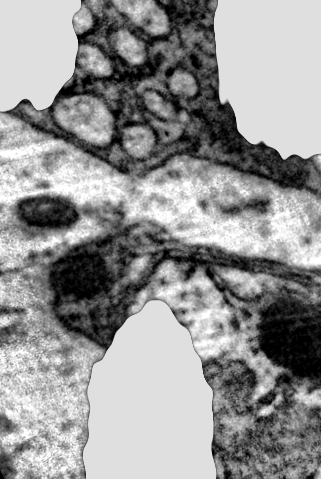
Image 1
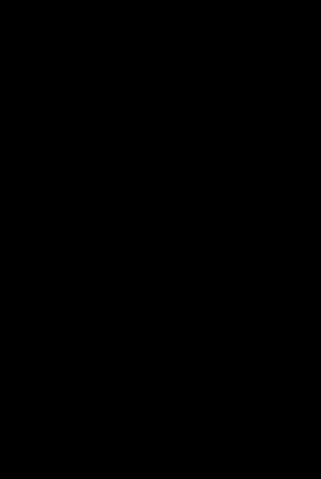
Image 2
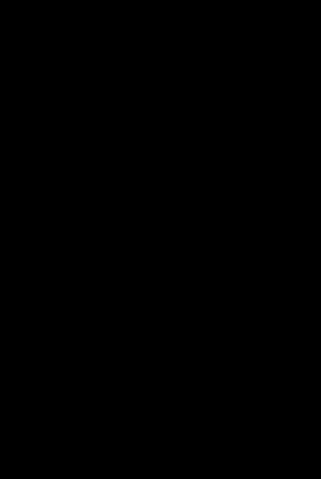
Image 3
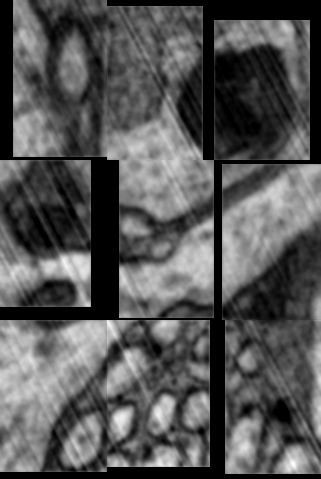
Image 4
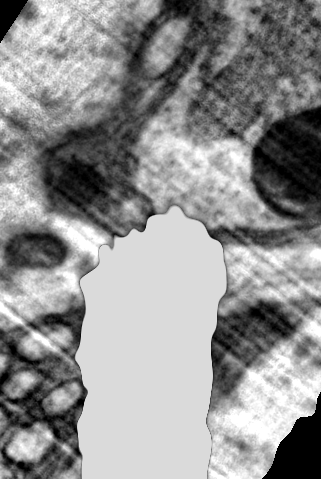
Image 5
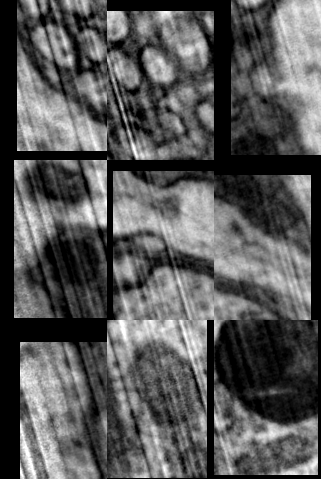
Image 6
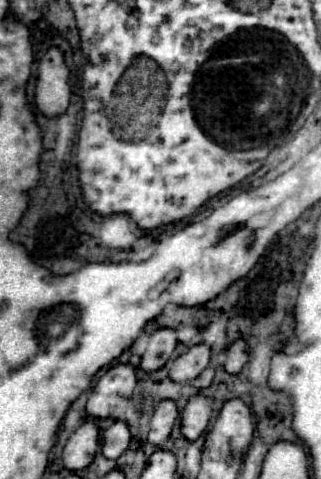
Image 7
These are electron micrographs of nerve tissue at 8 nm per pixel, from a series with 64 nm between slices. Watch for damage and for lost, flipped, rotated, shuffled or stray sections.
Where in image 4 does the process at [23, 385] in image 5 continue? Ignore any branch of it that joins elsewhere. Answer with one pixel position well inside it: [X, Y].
[120, 424]

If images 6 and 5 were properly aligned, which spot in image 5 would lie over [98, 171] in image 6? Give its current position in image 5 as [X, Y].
[65, 275]

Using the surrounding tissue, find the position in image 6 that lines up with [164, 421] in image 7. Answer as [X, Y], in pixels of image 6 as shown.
[124, 72]

